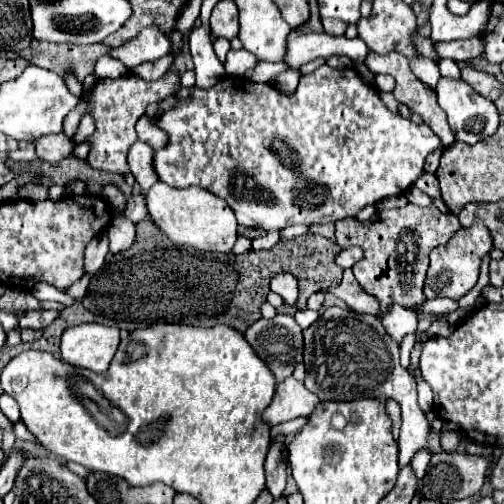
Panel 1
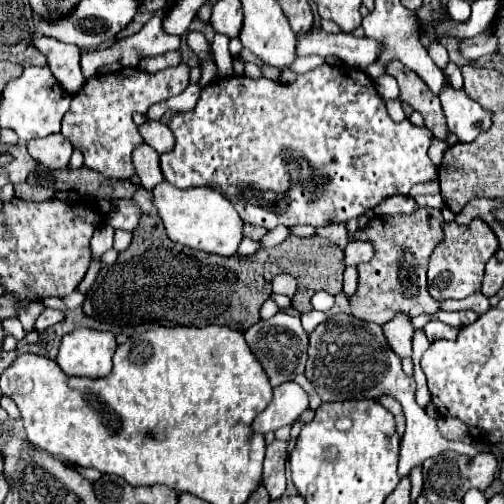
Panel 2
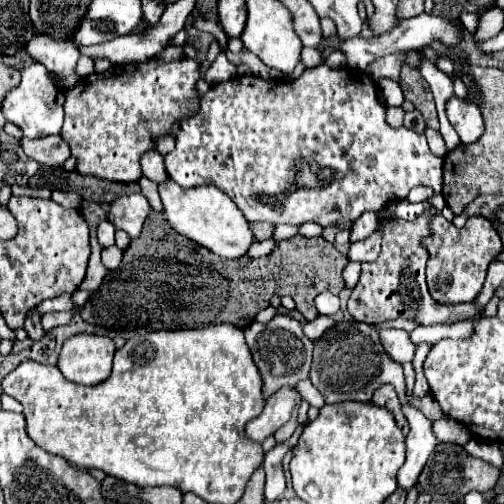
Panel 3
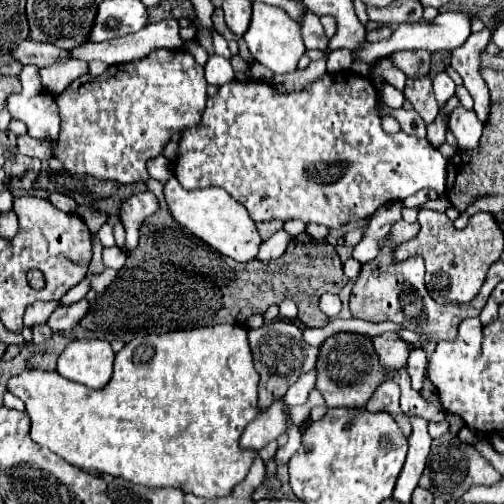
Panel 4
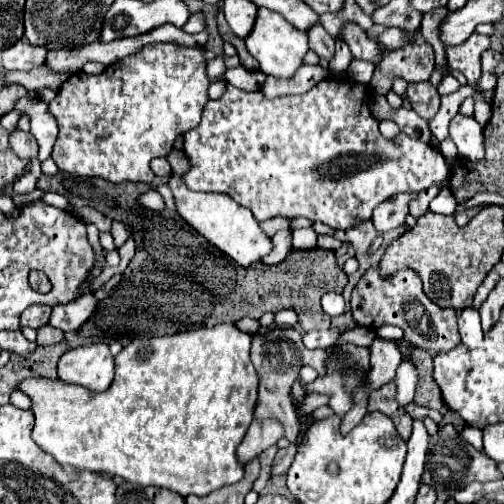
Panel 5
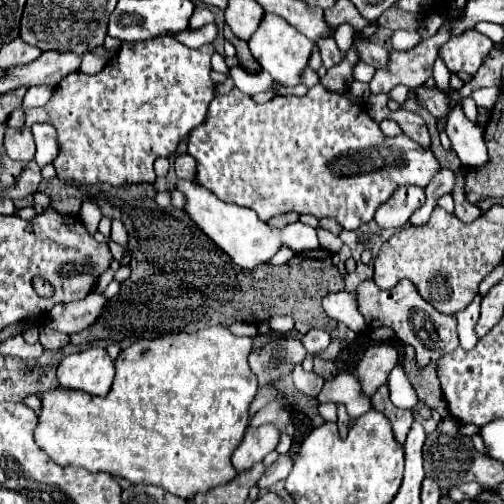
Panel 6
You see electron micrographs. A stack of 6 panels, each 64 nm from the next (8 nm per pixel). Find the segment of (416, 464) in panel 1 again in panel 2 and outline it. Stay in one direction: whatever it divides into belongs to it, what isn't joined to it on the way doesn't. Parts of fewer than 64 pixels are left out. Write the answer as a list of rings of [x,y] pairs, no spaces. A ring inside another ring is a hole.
[[[422,466],[414,468],[410,474],[410,484],[412,484],[412,492],[410,492],[410,502],[416,502],[416,498],[422,492]]]

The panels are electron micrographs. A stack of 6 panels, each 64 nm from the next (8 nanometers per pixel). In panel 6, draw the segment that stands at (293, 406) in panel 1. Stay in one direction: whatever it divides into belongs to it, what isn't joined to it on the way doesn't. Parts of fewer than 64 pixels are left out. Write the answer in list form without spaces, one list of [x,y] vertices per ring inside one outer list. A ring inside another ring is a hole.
[[[272,424],[260,426],[260,428],[248,428],[240,446],[232,452],[232,464],[236,472],[248,472],[254,464],[262,462],[266,454],[276,450],[278,444],[278,430]]]

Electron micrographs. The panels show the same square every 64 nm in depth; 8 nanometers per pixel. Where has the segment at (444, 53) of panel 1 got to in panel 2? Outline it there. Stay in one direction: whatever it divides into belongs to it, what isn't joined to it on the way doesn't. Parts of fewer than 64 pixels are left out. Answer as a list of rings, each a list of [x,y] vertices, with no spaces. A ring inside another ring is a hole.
[[[478,34],[474,38],[468,38],[462,46],[460,46],[462,54],[468,60],[478,60],[482,56],[494,54],[498,50],[498,38],[496,36],[486,36],[486,34]]]

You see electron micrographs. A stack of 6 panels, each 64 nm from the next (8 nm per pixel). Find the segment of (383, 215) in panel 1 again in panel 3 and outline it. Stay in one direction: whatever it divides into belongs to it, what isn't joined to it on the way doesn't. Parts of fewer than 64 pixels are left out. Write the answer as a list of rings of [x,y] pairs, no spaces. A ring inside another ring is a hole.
[[[430,208],[422,216],[418,216],[414,222],[406,222],[402,218],[384,222],[382,252],[374,262],[362,264],[360,280],[354,286],[350,300],[348,300],[348,312],[354,320],[378,324],[384,320],[408,318],[408,320],[414,320],[418,326],[430,326],[430,324],[454,324],[460,320],[468,320],[468,318],[478,316],[480,310],[484,310],[484,304],[490,300],[490,296],[486,296],[484,292],[480,292],[474,302],[456,304],[456,306],[438,304],[430,296],[426,288],[426,276],[424,276],[428,252],[422,246],[422,240],[430,232],[428,218],[434,214],[438,214],[438,210]]]

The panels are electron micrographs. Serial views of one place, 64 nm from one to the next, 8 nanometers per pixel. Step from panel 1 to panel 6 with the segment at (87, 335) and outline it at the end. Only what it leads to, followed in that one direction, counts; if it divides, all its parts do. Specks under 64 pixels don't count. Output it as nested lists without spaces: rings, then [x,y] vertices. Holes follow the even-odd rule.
[[[88,348],[66,356],[58,366],[60,388],[106,396],[114,378],[114,362],[104,348]]]

